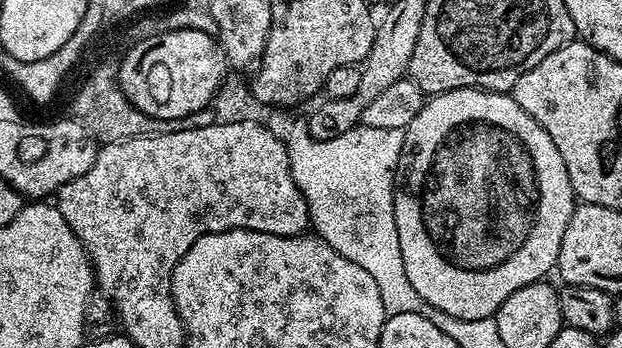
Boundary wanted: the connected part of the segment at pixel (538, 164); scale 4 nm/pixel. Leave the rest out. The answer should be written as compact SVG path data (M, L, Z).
M466 87L456 91L447 91L443 95L430 96L424 102L421 113L413 117L413 121L404 130L403 148L399 164L395 170L395 220L397 221L397 237L401 241L401 261L405 261L405 273L409 276L409 285L417 289L417 293L428 303L458 319L489 319L499 310L504 301L517 289L530 283L538 283L559 262L561 241L565 237L565 229L569 217L577 206L575 190L569 181L569 173L565 169L565 161L561 161L561 153L557 153L557 145L553 145L553 137L545 133L521 105L509 93L501 91L481 91L477 87Z

